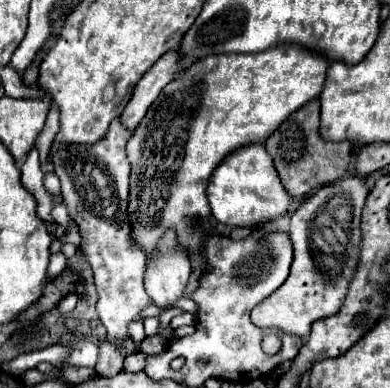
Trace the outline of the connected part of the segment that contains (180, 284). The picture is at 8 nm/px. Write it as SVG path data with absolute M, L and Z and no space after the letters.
M166 230L156 250L148 256L144 286L152 302L160 308L172 304L180 296L186 296L186 284L190 276L188 252L178 246L174 230Z

